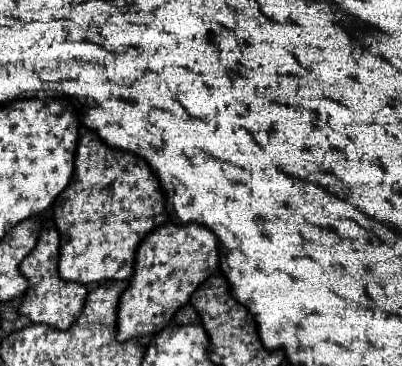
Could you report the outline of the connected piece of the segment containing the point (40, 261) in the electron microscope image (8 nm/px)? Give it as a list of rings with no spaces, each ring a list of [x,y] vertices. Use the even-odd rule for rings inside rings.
[[[44,229],[32,253],[20,263],[20,273],[28,279],[28,289],[24,293],[18,313],[28,317],[32,323],[42,323],[42,325],[66,331],[76,321],[76,317],[82,313],[88,291],[84,285],[76,285],[72,281],[60,279],[58,255],[60,255],[60,233],[56,229]]]

